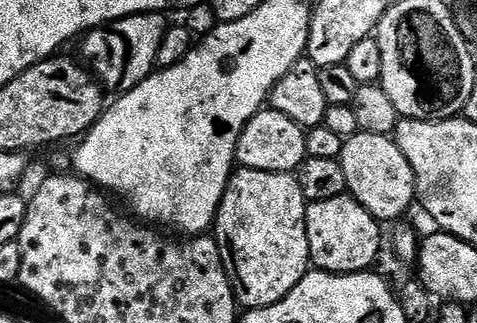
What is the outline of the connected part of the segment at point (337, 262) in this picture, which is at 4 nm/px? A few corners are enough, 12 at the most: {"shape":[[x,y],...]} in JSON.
{"shape":[[350,194],[310,202],[312,265],[376,267],[380,221]]}

